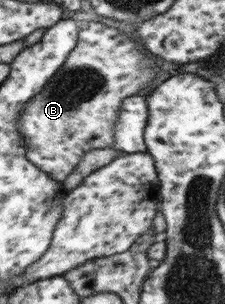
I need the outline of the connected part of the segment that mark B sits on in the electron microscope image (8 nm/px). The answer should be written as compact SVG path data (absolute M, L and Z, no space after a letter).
M100 22L83 24L82 33L78 33L78 49L70 53L70 61L58 68L32 100L24 103L17 117L16 130L21 135L25 157L56 182L71 173L85 151L111 147L120 102L150 87L159 69L144 48L136 51L128 35L102 27Z

